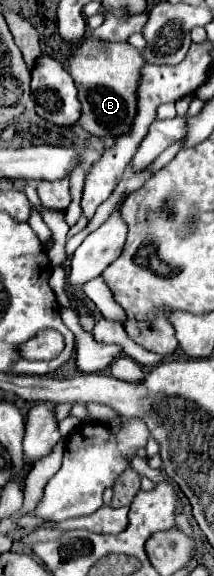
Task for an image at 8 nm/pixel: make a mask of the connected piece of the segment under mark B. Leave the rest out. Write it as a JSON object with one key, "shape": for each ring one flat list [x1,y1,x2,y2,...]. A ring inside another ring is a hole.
{"shape":[[93,36,85,38,75,54,69,58,69,74,79,90,83,106,79,126,99,138,117,138,129,134,131,118,135,118,135,90,139,86,139,74,145,60,131,44,101,42]]}

